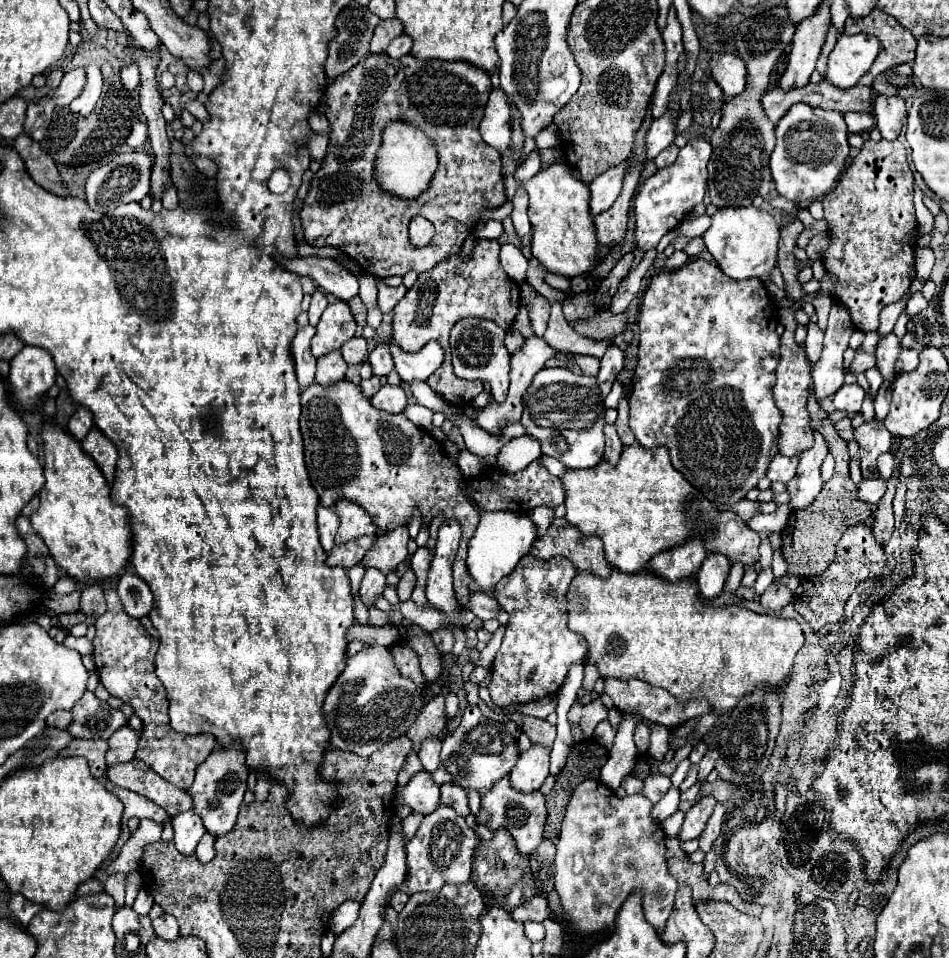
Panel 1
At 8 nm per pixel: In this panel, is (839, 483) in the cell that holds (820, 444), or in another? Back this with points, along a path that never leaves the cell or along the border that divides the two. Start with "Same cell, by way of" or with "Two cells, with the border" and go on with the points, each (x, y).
Two cells, with the border (814, 431), (819, 431), (819, 433), (822, 433), (825, 436), (825, 439), (828, 441), (829, 444), (830, 452)

